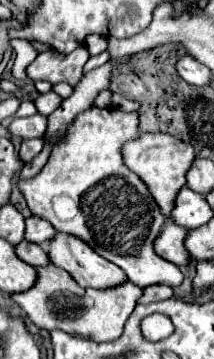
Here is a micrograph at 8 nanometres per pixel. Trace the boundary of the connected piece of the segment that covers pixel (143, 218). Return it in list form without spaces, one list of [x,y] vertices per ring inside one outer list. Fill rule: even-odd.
[[[86,109],[84,113],[80,113],[80,117],[76,117],[76,121],[72,121],[72,129],[68,129],[68,133],[64,135],[64,141],[58,141],[52,149],[52,155],[48,159],[48,163],[42,167],[42,171],[32,177],[32,179],[18,179],[18,189],[22,193],[22,197],[26,199],[32,215],[38,215],[46,221],[50,221],[58,231],[62,233],[70,233],[80,237],[82,241],[86,241],[88,245],[92,245],[104,259],[116,263],[120,269],[124,269],[124,273],[128,275],[128,279],[136,285],[140,285],[142,289],[148,285],[164,284],[170,287],[176,287],[182,282],[182,273],[174,263],[168,263],[166,259],[158,257],[154,253],[154,239],[158,237],[160,229],[166,225],[168,217],[162,215],[160,207],[154,203],[152,195],[148,193],[146,185],[140,181],[140,177],[136,173],[132,173],[120,155],[120,147],[128,141],[134,139],[138,135],[138,113],[124,113],[120,109]],[[58,195],[68,195],[70,199],[76,201],[78,205],[78,215],[70,221],[60,221],[52,207],[50,201]]]

